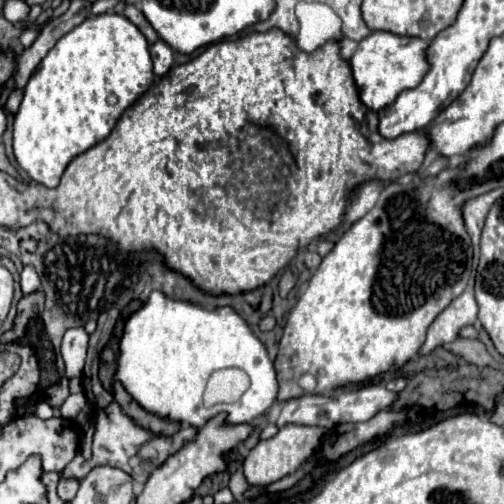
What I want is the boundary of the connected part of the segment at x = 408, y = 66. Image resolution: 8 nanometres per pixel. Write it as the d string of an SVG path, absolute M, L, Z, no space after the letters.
M372 32L364 40L360 40L354 56L348 60L352 68L354 82L360 92L360 100L372 112L380 112L388 104L396 100L402 90L416 88L424 74L428 72L428 62L424 58L426 42L410 36L396 36L390 32Z

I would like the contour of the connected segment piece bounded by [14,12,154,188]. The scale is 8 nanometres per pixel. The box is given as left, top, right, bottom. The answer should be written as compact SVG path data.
M104 12L86 18L74 30L64 34L56 46L40 62L36 74L24 88L22 104L14 116L14 156L22 170L36 182L54 188L60 182L68 162L102 142L114 128L116 120L130 108L152 84L154 70L150 58L150 44L144 34L124 14Z

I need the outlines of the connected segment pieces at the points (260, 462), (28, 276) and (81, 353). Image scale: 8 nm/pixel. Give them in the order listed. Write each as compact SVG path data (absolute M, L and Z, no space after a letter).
M286 424L278 430L276 436L268 440L260 440L256 448L250 450L250 454L244 460L244 476L248 484L252 486L266 486L276 480L282 480L288 474L294 474L302 462L306 462L314 450L322 444L326 436L326 428L320 426L296 426L296 424Z
M24 266L22 274L20 274L20 286L22 286L24 296L40 290L40 278L32 266Z
M72 328L64 334L62 340L62 358L66 364L66 378L80 378L86 362L86 348L88 348L88 334L84 328Z

